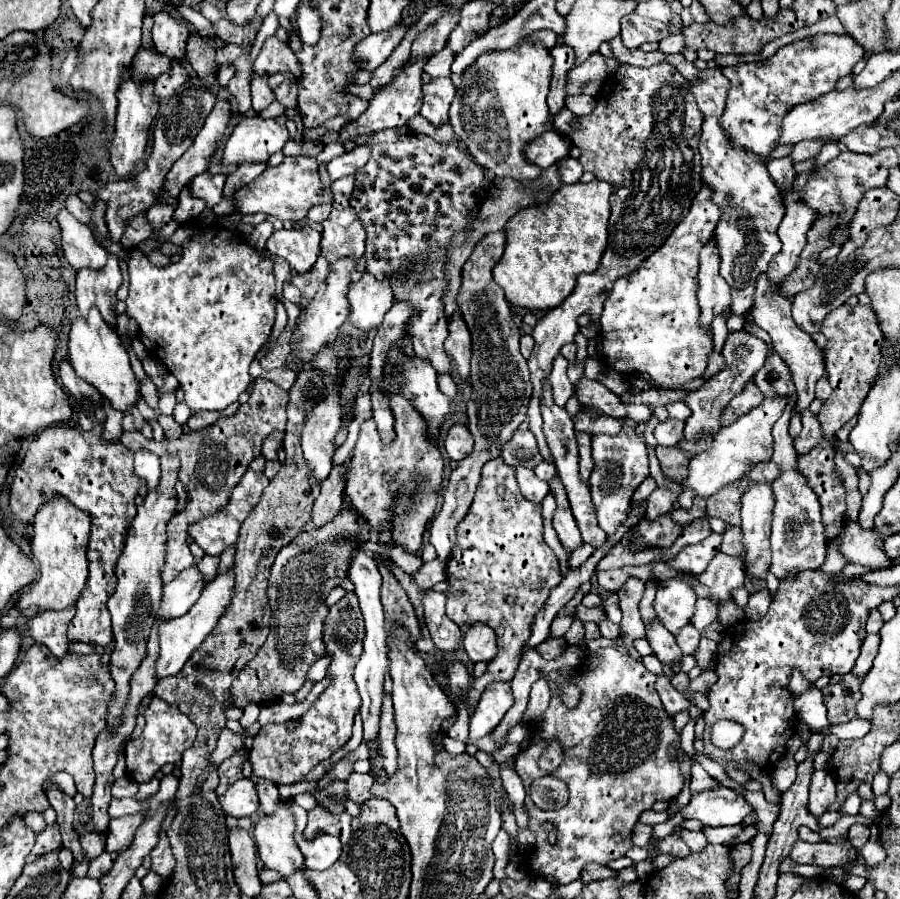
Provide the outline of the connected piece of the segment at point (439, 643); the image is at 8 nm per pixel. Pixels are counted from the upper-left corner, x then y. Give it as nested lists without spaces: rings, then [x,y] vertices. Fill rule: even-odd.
[[[425,590],[423,614],[435,646],[447,652],[455,650],[461,642],[461,630],[455,622],[451,622],[445,616],[445,594],[435,590]]]

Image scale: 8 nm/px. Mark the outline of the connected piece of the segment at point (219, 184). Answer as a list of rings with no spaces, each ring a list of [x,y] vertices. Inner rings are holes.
[[[203,172],[189,182],[189,190],[191,196],[205,200],[207,206],[215,206],[223,198],[223,184],[225,184],[225,174]]]

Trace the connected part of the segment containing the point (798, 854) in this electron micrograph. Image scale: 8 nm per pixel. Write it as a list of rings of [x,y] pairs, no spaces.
[[[797,840],[791,848],[789,858],[793,862],[799,864],[815,864],[815,866],[825,866],[825,868],[833,868],[833,866],[841,866],[843,862],[847,862],[849,858],[857,858],[857,850],[851,844],[831,844],[831,842],[805,842],[805,840]]]

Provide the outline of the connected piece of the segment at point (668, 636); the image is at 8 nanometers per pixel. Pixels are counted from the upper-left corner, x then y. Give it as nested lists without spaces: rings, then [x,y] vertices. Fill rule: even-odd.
[[[653,618],[649,624],[645,624],[645,638],[651,644],[655,656],[663,664],[673,664],[673,670],[677,672],[681,666],[683,652],[679,650],[673,634],[667,632],[667,628],[659,622],[659,618]]]

